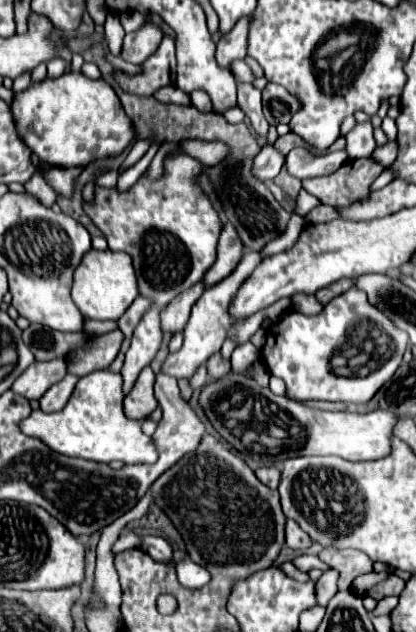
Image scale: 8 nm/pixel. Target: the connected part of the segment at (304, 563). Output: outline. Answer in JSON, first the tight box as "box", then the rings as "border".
{"box":[293,554,329,572],"border":[[[303,554],[303,556],[295,558],[295,560],[293,560],[293,564],[295,564],[299,570],[303,570],[303,572],[309,572],[311,568],[329,570],[329,566],[327,566],[323,560],[319,560],[319,556],[311,556],[311,554]]]}

